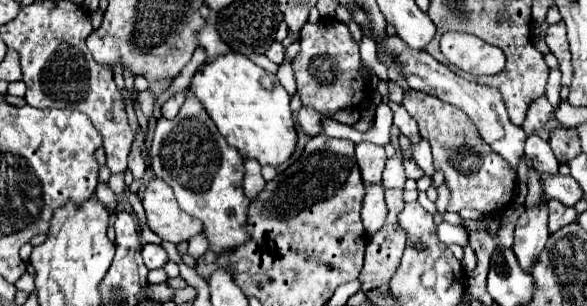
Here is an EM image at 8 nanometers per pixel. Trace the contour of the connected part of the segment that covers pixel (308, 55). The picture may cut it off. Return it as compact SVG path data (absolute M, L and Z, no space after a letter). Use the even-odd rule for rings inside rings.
M336 19L306 23L300 31L300 53L294 57L296 85L302 105L312 105L324 113L336 113L344 107L354 107L370 97L370 87L360 75L360 51L348 27Z

